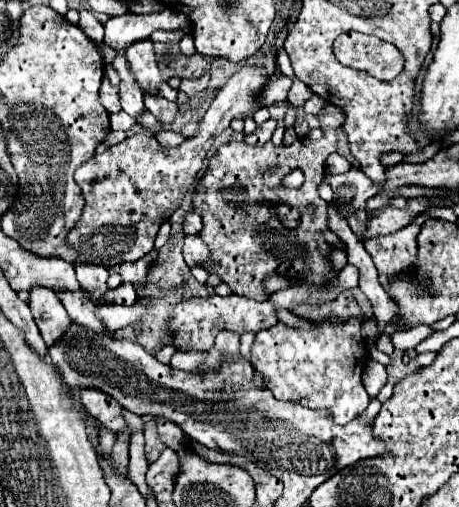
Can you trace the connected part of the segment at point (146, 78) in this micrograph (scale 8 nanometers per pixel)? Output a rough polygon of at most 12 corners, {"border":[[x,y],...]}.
{"border":[[153,42],[127,50],[129,70],[141,92],[159,96],[163,76]]}

